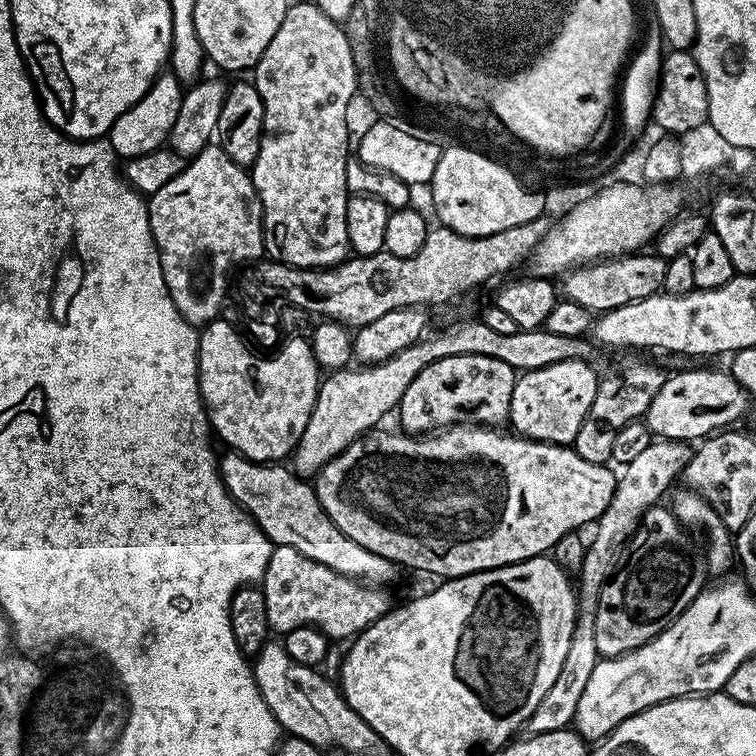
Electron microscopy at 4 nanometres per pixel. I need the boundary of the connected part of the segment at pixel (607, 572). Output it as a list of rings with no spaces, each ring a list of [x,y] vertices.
[[[654,440],[650,446],[646,446],[644,453],[623,467],[617,479],[614,498],[594,526],[594,540],[586,547],[583,565],[578,573],[575,628],[566,661],[562,662],[557,681],[550,686],[545,698],[538,704],[538,709],[534,710],[527,722],[527,729],[533,735],[567,728],[575,721],[578,701],[582,698],[591,671],[600,659],[595,645],[595,619],[601,591],[615,571],[616,558],[619,554],[621,557],[622,549],[636,531],[641,517],[655,507],[664,494],[667,495],[676,476],[678,478],[689,464],[693,451],[693,447],[685,441]]]

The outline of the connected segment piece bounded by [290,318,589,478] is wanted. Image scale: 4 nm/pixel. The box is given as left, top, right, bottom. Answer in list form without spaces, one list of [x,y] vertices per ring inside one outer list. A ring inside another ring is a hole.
[[[480,318],[464,320],[445,332],[434,332],[415,340],[413,344],[406,346],[406,350],[398,350],[398,354],[394,354],[389,360],[355,366],[356,368],[345,366],[329,371],[321,379],[314,410],[310,410],[310,422],[306,422],[306,430],[302,430],[302,438],[298,438],[298,446],[290,457],[290,467],[297,476],[315,478],[322,466],[330,462],[330,458],[342,454],[342,450],[346,450],[350,442],[354,442],[365,432],[373,431],[383,421],[380,419],[391,408],[393,411],[399,405],[402,394],[406,394],[406,386],[410,386],[410,382],[414,382],[414,378],[418,378],[418,374],[422,374],[422,370],[426,370],[426,366],[430,366],[435,360],[462,354],[478,354],[486,358],[498,358],[498,362],[506,362],[506,366],[523,374],[542,366],[554,366],[556,362],[579,360],[589,355],[587,339],[578,336],[566,338],[544,328],[535,328],[532,332],[518,330],[514,334],[497,334]]]

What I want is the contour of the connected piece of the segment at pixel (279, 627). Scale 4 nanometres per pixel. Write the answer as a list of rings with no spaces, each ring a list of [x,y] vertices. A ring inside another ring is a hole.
[[[281,544],[273,547],[262,587],[268,626],[273,633],[316,628],[332,642],[359,636],[378,618],[386,615],[394,602],[384,593],[387,591],[383,587],[351,580],[330,570],[330,566],[322,566],[314,562],[314,558],[306,558],[306,554],[298,554],[298,550]]]

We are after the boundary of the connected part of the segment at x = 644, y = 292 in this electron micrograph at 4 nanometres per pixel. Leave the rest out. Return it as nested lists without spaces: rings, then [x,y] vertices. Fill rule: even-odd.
[[[648,254],[597,260],[594,264],[585,264],[584,267],[567,273],[562,280],[563,299],[578,302],[578,306],[586,306],[594,314],[599,314],[618,306],[626,306],[630,302],[638,302],[642,298],[650,298],[664,287],[668,260],[659,254],[644,255]]]

